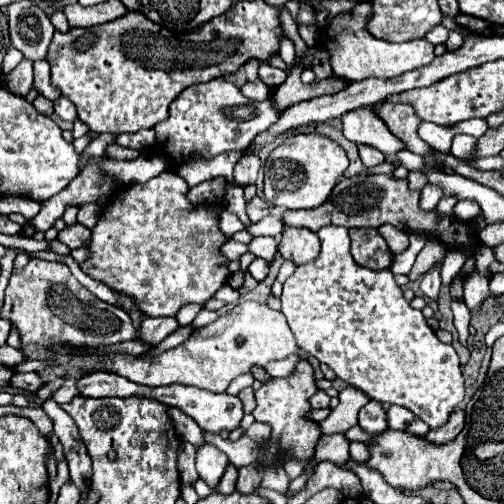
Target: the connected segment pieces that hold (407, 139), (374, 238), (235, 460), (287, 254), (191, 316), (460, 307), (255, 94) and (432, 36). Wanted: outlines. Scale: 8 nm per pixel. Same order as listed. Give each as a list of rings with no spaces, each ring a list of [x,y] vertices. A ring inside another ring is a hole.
[[[387,100],[373,106],[373,112],[385,122],[385,126],[391,130],[393,136],[403,140],[405,150],[411,150],[419,156],[431,154],[431,146],[423,142],[417,134],[417,126],[421,122],[419,122],[419,116],[415,116],[415,110],[411,108],[411,104],[395,104]]]
[[[352,228],[349,230],[351,239],[351,255],[357,264],[383,270],[393,262],[393,254],[383,236],[379,236],[377,228]]]
[[[205,432],[205,442],[217,446],[221,452],[225,452],[229,456],[229,462],[237,468],[241,466],[249,466],[257,460],[259,456],[259,444],[253,442],[251,438],[243,436],[239,438],[237,442],[231,442],[231,440],[223,440],[221,436],[215,436],[215,434],[209,434]]]
[[[285,226],[279,240],[279,252],[283,258],[289,258],[297,266],[301,266],[319,256],[319,238],[307,228]]]
[[[187,304],[187,306],[183,306],[179,312],[177,312],[177,322],[181,324],[181,326],[187,326],[187,324],[191,324],[193,320],[195,320],[195,316],[201,312],[201,304]]]
[[[451,300],[451,310],[453,310],[453,320],[455,320],[455,328],[459,332],[461,342],[467,342],[469,336],[469,320],[471,320],[471,312],[467,310],[467,306],[461,300]]]
[[[253,80],[253,82],[247,82],[247,84],[241,88],[241,92],[243,92],[247,98],[251,98],[251,100],[267,100],[271,90],[267,88],[267,84],[263,84],[263,80]]]
[[[439,26],[439,28],[433,28],[427,36],[425,36],[431,44],[445,44],[447,38],[449,38],[449,30],[445,26]]]

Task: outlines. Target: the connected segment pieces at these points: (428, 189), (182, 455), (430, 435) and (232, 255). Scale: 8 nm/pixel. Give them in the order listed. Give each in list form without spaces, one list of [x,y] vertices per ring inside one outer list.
[[[425,184],[423,192],[421,192],[421,208],[423,210],[433,210],[437,206],[437,202],[441,200],[443,190],[439,188],[439,184]]]
[[[183,442],[179,448],[179,474],[181,484],[195,484],[199,478],[195,470],[195,446],[189,442]]]
[[[455,410],[451,414],[451,420],[447,420],[447,424],[443,424],[443,428],[435,428],[427,432],[427,440],[433,444],[445,444],[451,442],[465,426],[465,412],[463,410]]]
[[[229,240],[229,242],[223,246],[223,254],[225,254],[229,260],[239,260],[245,252],[247,252],[247,246],[245,246],[245,244],[239,244],[239,242],[235,242],[235,240]]]

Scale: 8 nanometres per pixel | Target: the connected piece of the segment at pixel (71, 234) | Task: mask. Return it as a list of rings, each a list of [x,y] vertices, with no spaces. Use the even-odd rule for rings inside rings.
[[[73,224],[73,226],[65,228],[63,232],[59,232],[59,240],[63,244],[67,244],[69,248],[87,246],[89,244],[89,228],[85,228],[81,224]]]

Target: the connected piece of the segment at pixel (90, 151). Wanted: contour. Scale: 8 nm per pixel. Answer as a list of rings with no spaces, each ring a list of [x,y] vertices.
[[[99,134],[83,152],[83,160],[81,160],[81,166],[85,166],[87,162],[87,156],[105,156],[105,150],[109,144],[115,142],[115,134]]]

